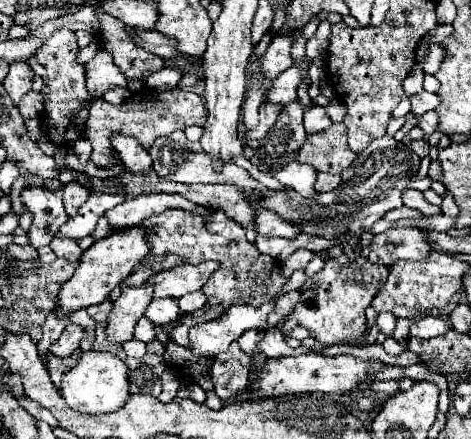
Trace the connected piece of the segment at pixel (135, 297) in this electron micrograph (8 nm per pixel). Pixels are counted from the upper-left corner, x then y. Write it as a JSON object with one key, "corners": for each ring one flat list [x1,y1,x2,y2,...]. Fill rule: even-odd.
{"corners":[[143,283,139,287,125,287,119,299,113,303,113,311,107,319,107,337,113,343,125,343,133,339,133,329,137,321,143,317,145,309,153,299,151,283]]}

